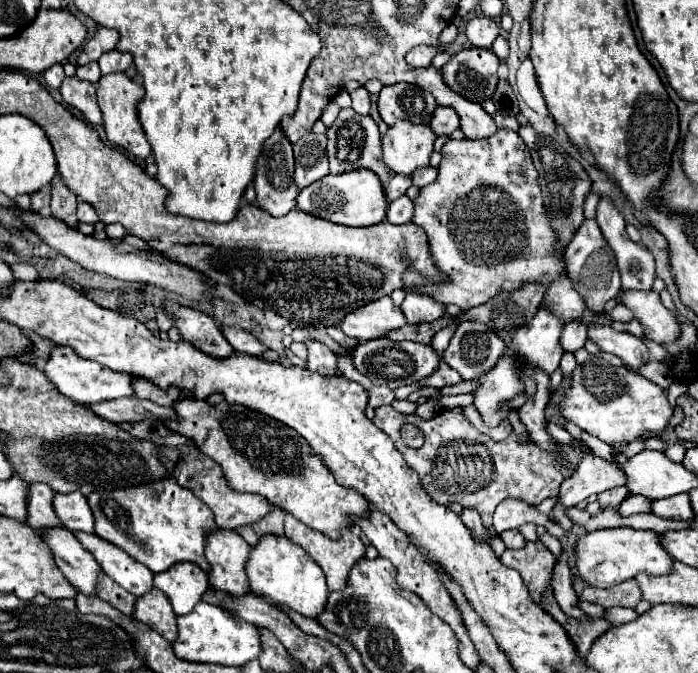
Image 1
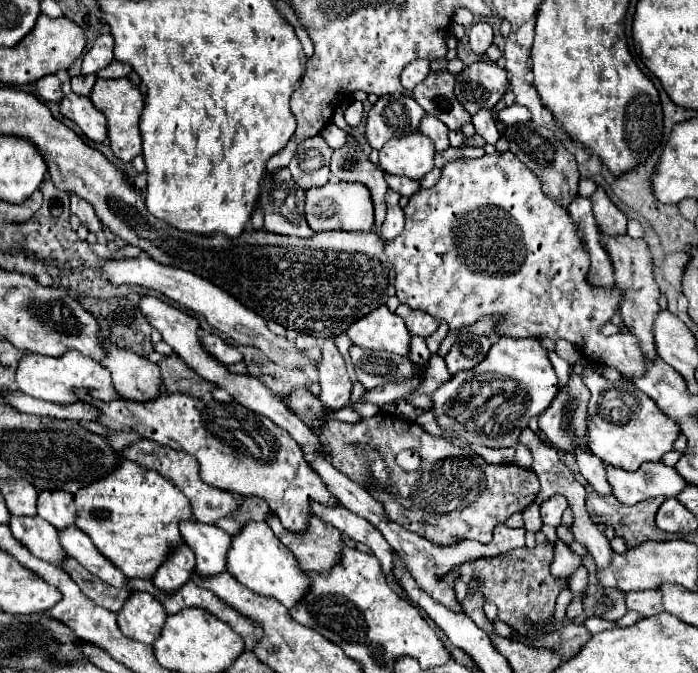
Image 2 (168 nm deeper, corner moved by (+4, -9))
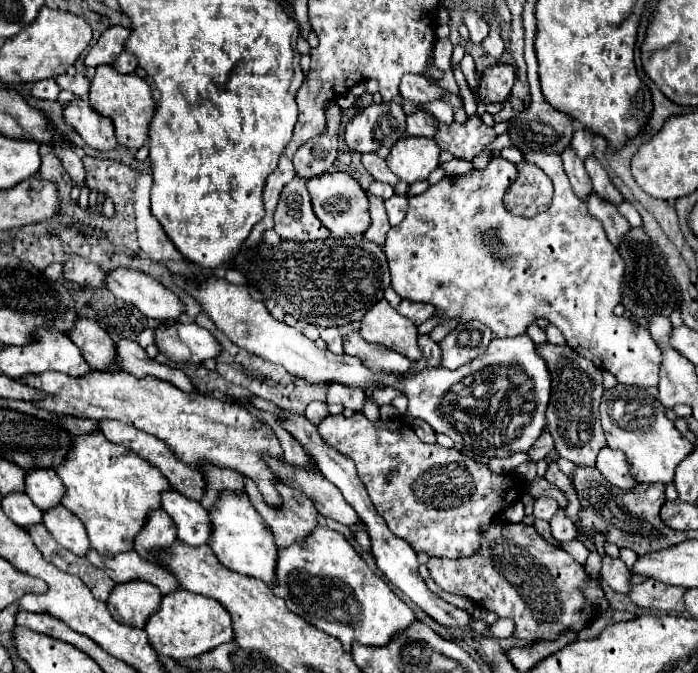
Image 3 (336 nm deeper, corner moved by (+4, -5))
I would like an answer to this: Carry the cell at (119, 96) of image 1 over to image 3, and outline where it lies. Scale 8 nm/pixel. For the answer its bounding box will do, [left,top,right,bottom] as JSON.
[90,65,156,149]

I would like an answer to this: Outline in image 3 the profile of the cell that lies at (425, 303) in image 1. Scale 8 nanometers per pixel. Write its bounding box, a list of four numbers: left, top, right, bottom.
[398,299,434,325]

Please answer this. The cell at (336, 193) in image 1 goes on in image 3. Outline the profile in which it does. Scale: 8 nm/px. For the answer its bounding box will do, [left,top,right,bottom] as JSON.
[306,171,371,237]

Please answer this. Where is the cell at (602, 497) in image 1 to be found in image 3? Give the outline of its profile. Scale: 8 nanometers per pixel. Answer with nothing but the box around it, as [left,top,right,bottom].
[536,343,606,467]

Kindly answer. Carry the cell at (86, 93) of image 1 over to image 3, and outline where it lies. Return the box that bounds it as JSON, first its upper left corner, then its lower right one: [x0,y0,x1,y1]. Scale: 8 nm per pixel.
[64,99,118,151]

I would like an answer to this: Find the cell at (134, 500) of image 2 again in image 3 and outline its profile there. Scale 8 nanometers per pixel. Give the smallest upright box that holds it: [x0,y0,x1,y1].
[54,429,170,557]

